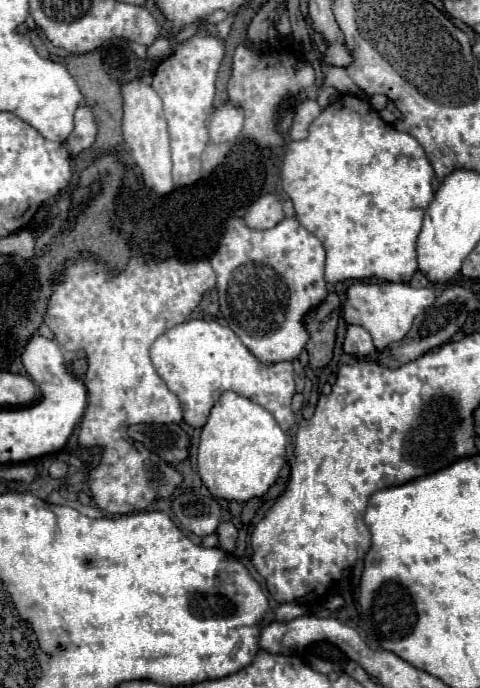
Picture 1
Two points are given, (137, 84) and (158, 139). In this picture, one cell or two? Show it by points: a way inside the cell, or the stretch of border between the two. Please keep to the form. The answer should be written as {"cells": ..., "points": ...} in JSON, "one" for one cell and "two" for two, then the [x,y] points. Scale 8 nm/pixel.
{"cells":"one","points":[[142,111]]}

